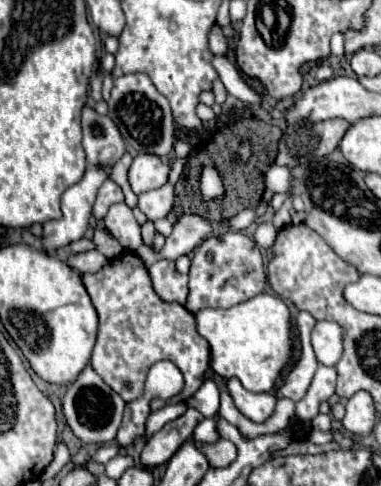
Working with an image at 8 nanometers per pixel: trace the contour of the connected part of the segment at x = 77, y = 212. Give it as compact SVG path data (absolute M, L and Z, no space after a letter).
M88 167L84 177L68 187L62 195L62 211L64 217L58 221L46 221L44 223L44 237L42 237L42 249L44 251L56 251L58 247L64 247L72 241L82 239L84 231L88 229L88 221L92 215L92 205L96 199L96 193L100 185L108 179L104 167Z

